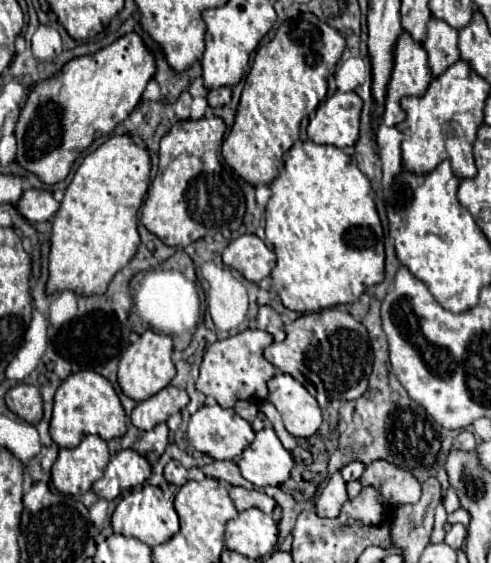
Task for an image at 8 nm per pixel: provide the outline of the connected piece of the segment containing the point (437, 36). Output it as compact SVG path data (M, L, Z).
M431 17L427 23L427 39L423 41L423 47L429 55L429 67L433 77L441 75L459 59L457 29L437 17Z

